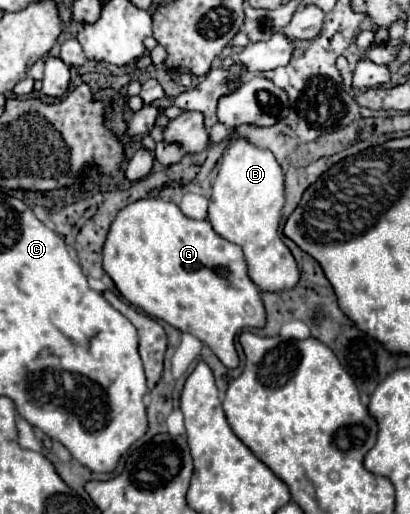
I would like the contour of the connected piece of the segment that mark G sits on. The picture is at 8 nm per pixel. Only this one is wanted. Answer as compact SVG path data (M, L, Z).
M140 199L126 205L110 225L108 239L104 243L104 271L116 283L120 295L134 307L144 309L180 331L188 331L206 343L216 357L230 369L238 367L238 355L234 347L234 337L240 329L266 325L264 303L260 299L260 289L252 283L246 273L244 253L236 243L220 237L210 221L196 221L186 217L178 205L166 203L162 199Z

